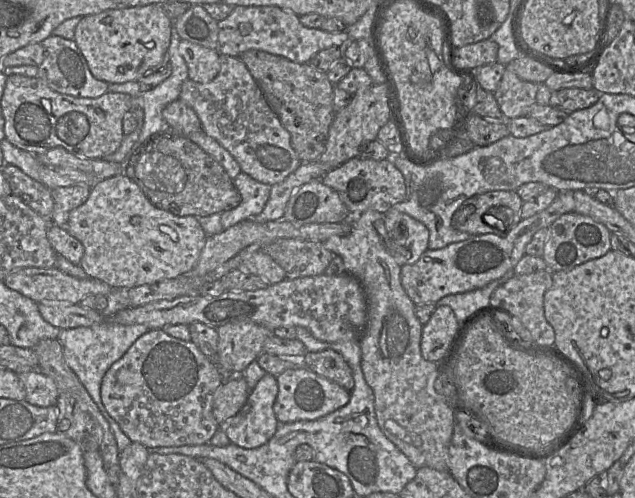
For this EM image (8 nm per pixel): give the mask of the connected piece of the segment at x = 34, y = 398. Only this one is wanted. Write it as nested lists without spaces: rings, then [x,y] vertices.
[[[32,370],[18,375],[24,385],[26,391],[25,400],[27,402],[40,407],[57,405],[60,391],[51,377],[39,370]]]

